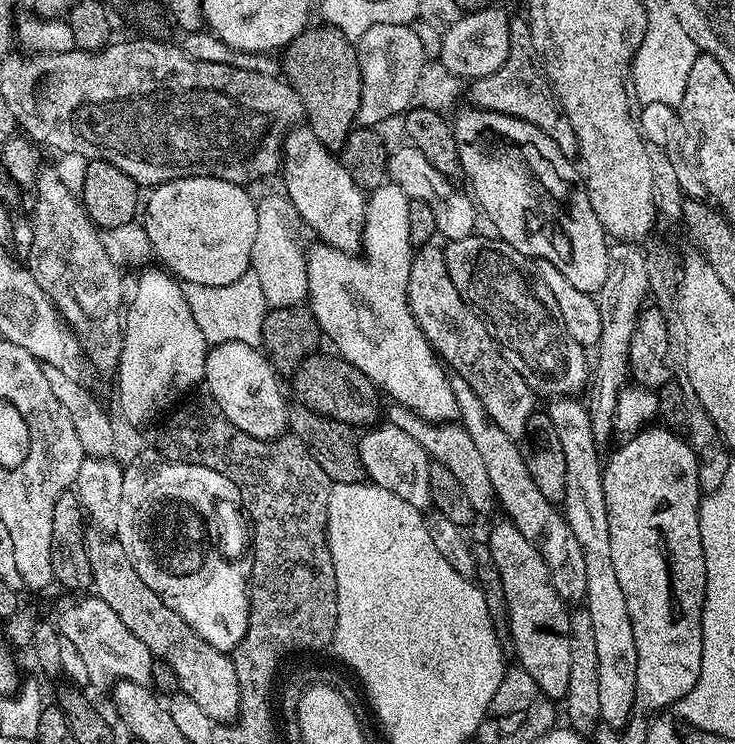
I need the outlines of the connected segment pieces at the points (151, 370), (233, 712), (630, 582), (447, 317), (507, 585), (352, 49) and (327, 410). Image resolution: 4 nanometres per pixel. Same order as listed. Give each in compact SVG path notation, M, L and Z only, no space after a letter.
M151 268L141 274L136 293L133 296L131 293L130 303L123 313L124 341L120 366L114 372L116 400L125 422L132 428L150 423L155 416L163 417L173 405L187 397L184 395L196 383L199 385L203 381L210 347L202 330L198 330L198 322L194 322L194 314L190 314L188 300L177 277Z
M92 530L85 535L84 545L90 558L91 587L95 595L106 602L122 622L126 622L136 638L146 643L153 657L171 664L179 691L190 696L211 720L218 724L235 721L240 713L241 691L238 690L237 671L231 657L194 634L194 630L186 626L186 622L178 618L178 614L174 614L174 610L170 610L150 586L146 586L146 582L142 582L138 570L134 570L134 562L130 562L126 550L122 550L116 539Z
M648 426L629 435L628 440L612 457L607 458L604 470L604 497L606 498L606 514L610 522L610 558L614 562L614 570L618 573L618 583L622 586L622 594L626 594L626 610L630 610L630 626L634 626L634 646L638 646L638 682L636 683L636 701L634 713L637 717L660 714L663 708L671 709L679 704L680 699L694 686L702 670L702 610L704 609L704 587L706 586L706 562L702 554L702 534L700 533L700 502L702 493L698 482L698 462L696 452L691 443L684 440L683 435L663 426Z
M421 245L413 253L410 278L407 279L407 296L412 316L433 351L470 382L474 394L478 394L482 406L486 406L486 414L490 414L490 418L499 429L506 430L506 434L514 438L525 435L528 432L528 420L534 411L532 387L526 382L524 373L502 351L501 345L491 335L484 336L485 325L480 323L479 313L458 294L446 270L444 252L439 245Z
M511 522L503 523L493 526L492 533L486 536L486 541L502 578L508 607L510 644L516 647L516 656L520 659L517 660L519 667L524 668L526 674L534 678L534 682L538 682L538 690L542 690L542 694L546 694L553 702L560 702L563 701L570 686L570 638L567 635L572 625L570 608L554 590L542 554L538 554L536 547L526 542L525 536Z
M319 26L320 28L305 27L293 38L288 47L283 49L284 73L283 79L292 85L292 88L304 104L304 116L307 127L312 132L322 146L326 146L329 152L336 154L343 149L348 142L354 125L357 123L356 115L360 105L360 95L362 94L362 74L360 73L360 63L356 57L356 44L349 40L347 36L340 33L337 28L331 26Z
M339 354L320 355L308 356L291 377L290 383L296 387L295 399L299 403L305 404L310 410L343 424L353 426L359 426L359 424L364 424L363 426L375 425L382 416L382 408L380 412L382 393L376 387L376 383L366 374L362 374L362 370L358 370L350 362L346 362L343 356Z

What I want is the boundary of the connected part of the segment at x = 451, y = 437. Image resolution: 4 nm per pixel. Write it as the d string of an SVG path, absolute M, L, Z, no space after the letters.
M393 403L391 407L392 409L389 412L387 409L386 412L387 423L394 425L398 430L406 430L406 434L410 434L410 438L414 438L414 442L418 442L418 446L422 446L422 450L426 450L433 461L444 464L446 470L450 470L450 474L458 478L458 486L466 490L466 498L470 498L470 506L474 506L478 514L490 511L492 504L494 508L497 499L494 486L490 484L490 473L486 470L480 451L475 448L470 434L466 434L463 424L459 422L431 424L401 404Z

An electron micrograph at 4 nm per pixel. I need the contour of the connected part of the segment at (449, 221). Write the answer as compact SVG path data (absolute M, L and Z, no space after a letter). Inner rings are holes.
M403 146L391 153L388 158L388 180L403 190L409 200L421 200L434 210L434 222L437 233L444 238L459 238L473 235L477 231L476 216L478 205L467 191L464 192L453 181L447 180L430 162L426 162L422 150L411 146Z

